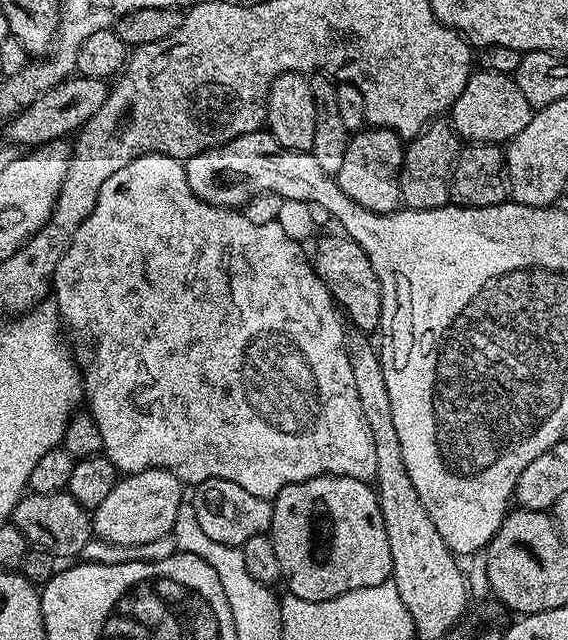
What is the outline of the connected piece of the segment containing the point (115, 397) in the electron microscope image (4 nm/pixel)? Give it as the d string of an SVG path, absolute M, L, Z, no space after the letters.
M146 153L144 157L133 159L121 171L109 175L97 195L97 203L93 211L87 214L85 223L77 227L73 239L69 243L69 251L61 259L53 278L53 298L57 306L59 316L64 326L72 325L77 332L83 336L83 341L87 345L92 345L91 358L87 361L87 366L82 366L83 391L86 400L91 400L89 412L93 420L97 423L97 428L101 430L101 443L103 453L110 459L119 470L120 474L140 473L146 469L167 469L177 479L182 481L184 486L194 487L201 484L205 479L229 479L229 483L237 483L237 487L245 487L245 491L258 497L273 499L287 485L301 483L310 477L352 477L358 481L374 482L377 471L377 450L373 447L373 434L369 432L369 423L365 423L365 414L361 411L361 399L357 399L357 387L353 387L353 367L351 366L351 354L347 348L348 330L343 330L345 317L336 301L331 298L331 292L321 283L321 279L311 266L308 254L303 254L304 246L298 241L289 239L278 225L273 223L249 223L249 219L243 216L242 212L234 209L225 209L221 205L210 205L205 203L200 197L195 195L187 182L187 170L184 162L178 161L175 157L161 155L160 153Z

